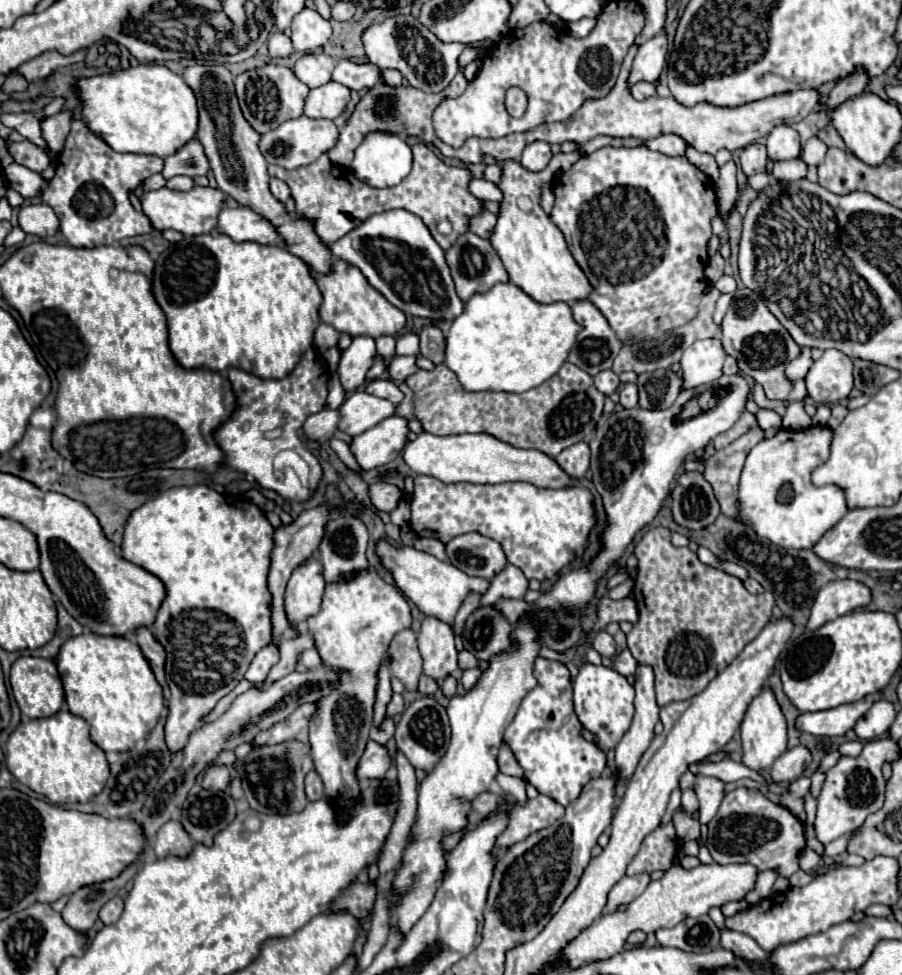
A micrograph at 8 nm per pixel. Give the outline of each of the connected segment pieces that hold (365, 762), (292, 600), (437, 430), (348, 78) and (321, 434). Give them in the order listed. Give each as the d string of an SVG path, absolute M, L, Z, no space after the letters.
M369 740L367 750L365 750L365 754L359 762L359 768L357 768L357 778L359 778L361 786L367 786L371 780L383 778L385 772L389 770L389 766L391 766L391 762L393 760L391 760L389 748Z
M309 558L305 564L295 568L285 590L285 614L291 626L299 626L313 614L317 614L323 590L323 570L315 558Z
M565 362L561 370L541 386L523 394L467 392L457 376L439 364L435 370L419 370L405 384L415 392L415 416L429 434L485 432L517 448L535 448L555 458L575 442L589 440L603 412L605 396L593 386L593 378L581 368Z
M341 58L341 60L337 60L337 64L333 68L331 80L339 82L351 90L373 88L381 80L381 70L377 66L373 66L371 62L357 64L349 58Z
M323 408L321 412L317 414L311 414L307 420L305 420L305 434L311 438L311 440L317 440L317 442L327 442L333 438L333 432L337 430L337 424L341 420L341 412L339 410L329 410L329 408Z

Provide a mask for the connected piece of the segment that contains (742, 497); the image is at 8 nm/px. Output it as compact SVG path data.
M811 426L807 430L781 430L771 440L761 440L747 456L741 482L739 482L739 518L743 524L751 526L761 538L771 540L777 546L785 548L813 548L821 536L833 528L847 514L845 490L839 486L821 486L817 488L811 482L811 472L829 458L829 448L833 440L833 430L827 426Z

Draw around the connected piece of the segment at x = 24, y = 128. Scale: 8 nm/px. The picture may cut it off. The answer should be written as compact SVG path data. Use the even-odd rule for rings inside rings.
M49 106L43 110L31 110L31 112L19 112L19 114L1 114L1 122L9 128L15 128L19 134L23 134L33 144L45 148L51 156L51 162L55 162L55 154L47 148L47 142L43 140L41 128L39 128L41 118L45 118L45 116L49 116Z

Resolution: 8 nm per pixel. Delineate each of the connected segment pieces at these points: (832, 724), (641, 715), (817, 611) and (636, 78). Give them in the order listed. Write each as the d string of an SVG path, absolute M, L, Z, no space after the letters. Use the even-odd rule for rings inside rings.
M875 692L873 696L869 694L861 698L861 702L851 702L845 706L837 706L833 710L817 710L809 714L803 712L795 720L795 728L813 736L843 736L879 698L881 692Z
M639 666L635 676L635 716L629 726L629 730L623 734L621 742L615 746L615 764L613 764L613 778L617 778L617 802L621 802L621 794L625 794L625 782L633 776L633 770L637 768L639 758L649 748L653 736L655 736L655 724L659 722L659 706L655 702L655 688L653 688L653 670L651 666Z
M831 580L819 590L815 598L807 630L817 630L825 622L849 614L857 608L863 608L869 602L871 602L871 592L865 584L857 580Z
M666 30L653 36L645 44L639 46L639 52L633 60L633 70L629 76L629 86L645 80L645 82L657 82L659 74L667 64L668 41Z

